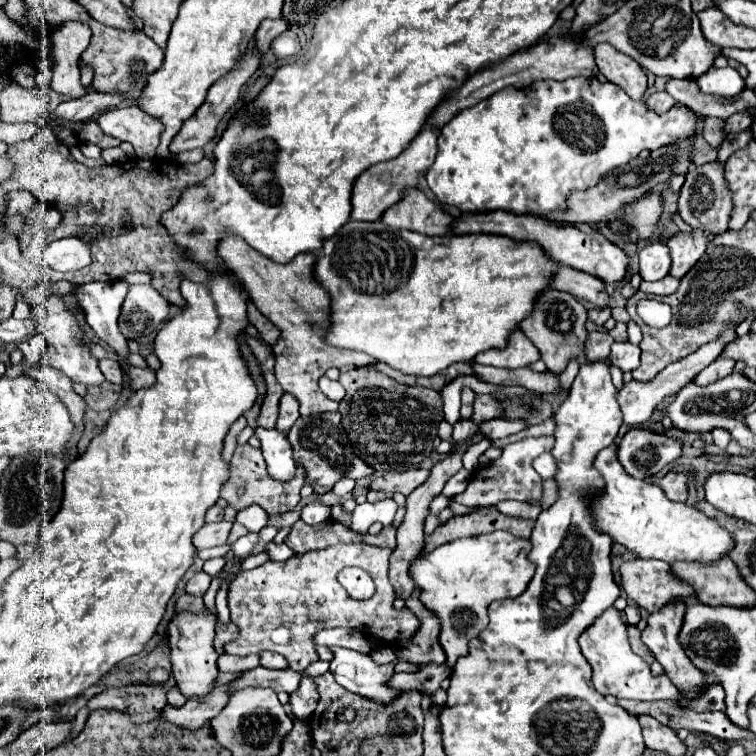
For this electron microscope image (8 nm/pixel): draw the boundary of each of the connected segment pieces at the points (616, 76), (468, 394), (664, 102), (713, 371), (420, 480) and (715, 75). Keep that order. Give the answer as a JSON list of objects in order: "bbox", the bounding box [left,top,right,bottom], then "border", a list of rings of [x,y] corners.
[{"bbox":[596,44,648,100],"border":[[[610,44],[596,46],[596,64],[600,74],[606,76],[608,82],[620,86],[630,98],[642,100],[648,84],[646,74],[630,56],[624,56]]]},{"bbox":[462,386,476,418],"border":[[[468,386],[462,388],[462,418],[470,418],[472,416],[474,396],[476,396],[476,392],[472,388],[468,388]]]},{"bbox":[646,92,676,112],"border":[[[656,92],[656,94],[648,96],[648,100],[646,100],[646,104],[648,104],[652,110],[656,110],[656,112],[664,112],[664,110],[672,108],[674,102],[676,102],[676,100],[674,100],[668,92]]]},{"bbox":[696,358,736,386],"border":[[[732,358],[714,360],[708,368],[704,368],[704,370],[696,376],[696,384],[706,386],[706,384],[712,384],[712,382],[728,376],[728,374],[734,370],[734,364],[736,364],[736,360],[732,360]]]},{"bbox":[370,468,430,496],"border":[[[416,468],[416,470],[408,470],[408,472],[390,472],[390,474],[376,478],[372,482],[370,490],[382,490],[388,494],[400,492],[400,494],[408,496],[414,488],[424,484],[428,476],[430,476],[430,470],[424,470],[424,468]]]},{"bbox":[696,66,744,98],"border":[[[730,66],[710,68],[708,72],[696,78],[700,90],[705,94],[732,98],[744,90],[744,78]]]}]

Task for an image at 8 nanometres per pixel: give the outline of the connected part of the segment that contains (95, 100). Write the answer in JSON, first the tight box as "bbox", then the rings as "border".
{"bbox":[54,86,124,122],"border":[[[86,86],[86,94],[82,98],[64,100],[54,110],[54,118],[62,122],[86,122],[92,116],[96,116],[102,110],[116,108],[124,102],[124,96],[110,94],[110,92],[98,92],[92,86]]]}

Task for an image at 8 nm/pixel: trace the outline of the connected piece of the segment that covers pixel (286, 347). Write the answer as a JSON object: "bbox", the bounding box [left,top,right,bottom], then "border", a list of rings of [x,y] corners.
{"bbox":[218,238,378,414],"border":[[[224,238],[220,242],[218,254],[224,258],[226,266],[238,274],[242,280],[246,292],[254,300],[256,308],[272,320],[280,328],[280,338],[272,346],[276,356],[276,378],[280,380],[282,388],[290,392],[300,402],[300,414],[320,414],[328,410],[338,410],[338,402],[328,400],[322,390],[318,388],[320,376],[332,366],[374,366],[378,364],[372,356],[364,352],[354,350],[342,350],[336,346],[326,344],[324,336],[328,332],[330,322],[330,294],[326,288],[322,288],[314,278],[314,264],[316,254],[302,254],[296,256],[290,264],[276,264],[264,256],[260,256],[256,250],[248,248],[244,240]]]}

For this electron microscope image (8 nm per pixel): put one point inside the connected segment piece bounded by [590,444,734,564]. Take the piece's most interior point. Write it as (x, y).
(637, 514)

